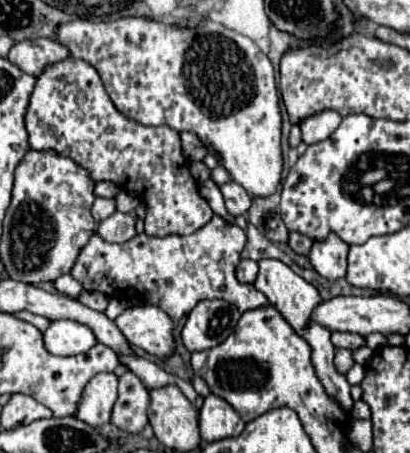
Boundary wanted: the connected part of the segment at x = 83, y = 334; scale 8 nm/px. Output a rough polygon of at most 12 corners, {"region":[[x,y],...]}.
{"region":[[57,319],[43,333],[49,353],[89,351],[97,339],[87,325]]}

